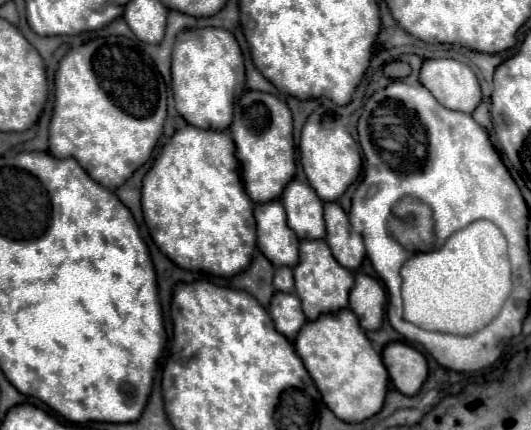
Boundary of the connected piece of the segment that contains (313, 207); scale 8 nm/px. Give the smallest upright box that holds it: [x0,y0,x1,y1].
[282,180,326,240]

